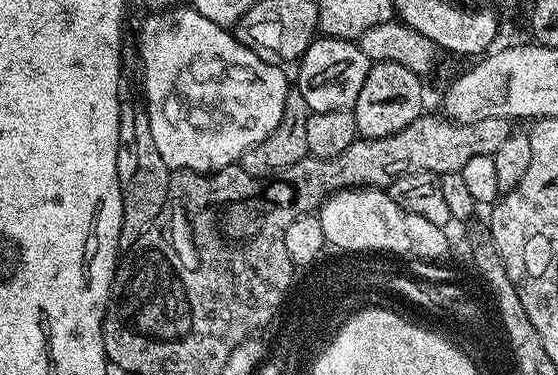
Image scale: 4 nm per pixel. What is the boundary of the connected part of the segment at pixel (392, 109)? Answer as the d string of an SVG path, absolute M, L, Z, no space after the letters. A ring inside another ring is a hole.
M398 62L373 63L366 74L366 83L358 93L355 106L356 130L363 139L386 138L390 134L398 134L398 130L406 130L410 122L414 122L425 111L425 81L414 70L406 70L406 66L398 66Z

